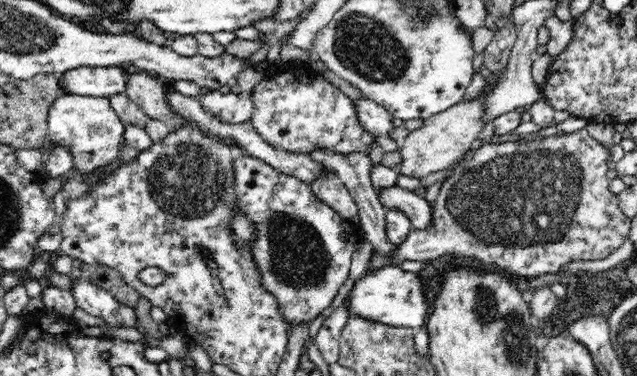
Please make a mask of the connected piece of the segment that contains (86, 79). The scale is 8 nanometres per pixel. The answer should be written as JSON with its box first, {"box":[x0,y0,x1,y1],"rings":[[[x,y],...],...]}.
{"box":[58,66,131,98],"rings":[[[121,66],[76,67],[76,69],[70,69],[70,71],[58,75],[58,85],[59,89],[62,89],[62,86],[64,86],[66,93],[108,98],[112,97],[112,95],[125,93],[130,75],[131,71],[127,67]]]}

